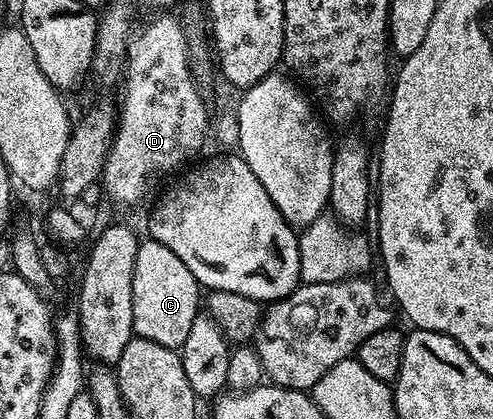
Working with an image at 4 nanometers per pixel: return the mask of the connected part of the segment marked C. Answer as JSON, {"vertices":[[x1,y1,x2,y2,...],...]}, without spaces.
{"vertices":[[150,239,140,240,137,263,133,267,133,327,135,336,153,339,161,347,176,351,182,349,193,319,201,313,201,286,199,280,173,255,165,243]]}

